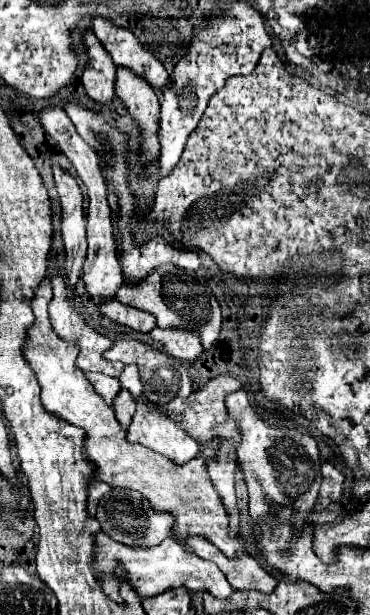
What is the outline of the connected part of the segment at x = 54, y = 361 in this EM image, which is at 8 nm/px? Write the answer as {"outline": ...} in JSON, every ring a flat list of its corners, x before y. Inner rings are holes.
{"outline":[[45,276,35,288,35,296,31,300,35,322,29,326,27,342,23,346,23,356,41,384,43,408,49,414,85,430,83,454,87,462,91,462,97,468,95,476,99,480,105,480,109,486,121,486,141,492,143,498,147,498,153,504,153,508,157,506,177,516,175,528,179,536,201,536,213,546,217,546,225,556,235,558,239,550,245,550,245,540,229,540,225,508,217,492,213,492,213,484,209,484,209,474,205,472,205,460,209,460,209,452,201,452,197,460,191,460,191,464,177,468,177,464,169,464,165,456,157,456,141,444,129,444,125,440,125,428,117,424,113,408,109,408,105,400,101,400,101,396,97,396,85,374,77,370,77,344,65,344,65,340,61,340,53,332,47,312,49,302,51,282]]}

